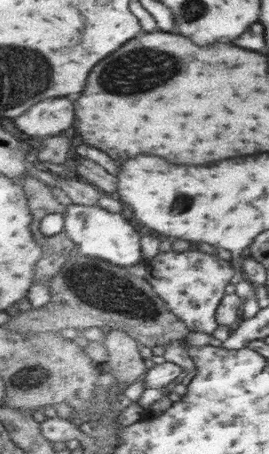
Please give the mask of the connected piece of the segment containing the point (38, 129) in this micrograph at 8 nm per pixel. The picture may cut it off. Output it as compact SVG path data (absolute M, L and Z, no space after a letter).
M50 98L40 102L30 112L17 118L18 126L32 134L52 138L60 136L64 130L76 124L76 102L70 98Z

